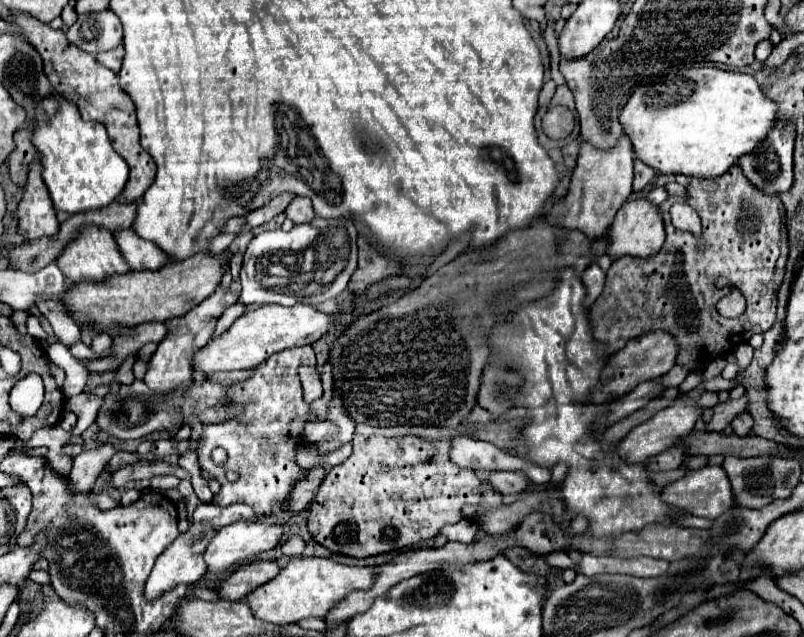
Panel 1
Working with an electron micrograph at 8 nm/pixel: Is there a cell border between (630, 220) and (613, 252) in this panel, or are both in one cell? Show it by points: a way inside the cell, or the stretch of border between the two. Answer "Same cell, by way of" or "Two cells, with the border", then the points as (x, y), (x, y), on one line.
Same cell, by way of (624, 236)

